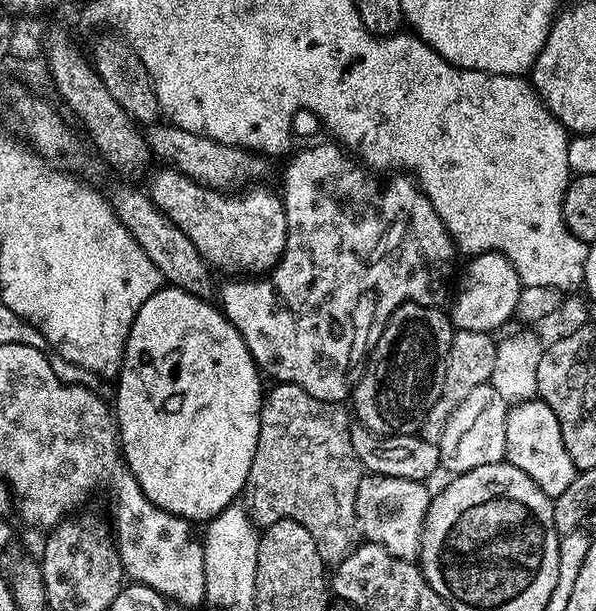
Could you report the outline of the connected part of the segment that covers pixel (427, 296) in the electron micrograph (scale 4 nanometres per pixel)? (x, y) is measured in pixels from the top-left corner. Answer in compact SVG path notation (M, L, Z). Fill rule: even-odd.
M332 143L333 145L313 145L310 149L301 149L289 162L285 165L285 193L283 192L283 200L285 203L285 219L287 221L287 243L285 244L285 250L283 255L277 261L275 268L269 270L268 273L264 274L260 279L229 279L229 282L225 286L220 286L219 297L221 293L221 301L219 300L219 308L222 313L225 314L226 319L228 319L232 325L237 328L239 335L243 339L243 343L247 343L249 348L249 353L253 357L253 362L258 367L258 370L266 378L277 377L278 382L294 385L299 387L303 391L307 391L307 395L311 395L315 399L323 399L324 401L335 401L338 403L344 402L346 398L352 394L353 390L357 388L357 380L361 378L361 372L365 370L365 363L369 359L369 350L373 348L373 342L377 340L379 334L381 334L381 326L385 324L385 318L392 315L395 308L395 300L393 301L393 296L396 293L409 293L405 294L408 300L414 301L416 305L432 305L434 307L440 306L442 304L441 300L445 296L448 298L451 293L451 285L449 289L449 280L454 280L455 269L453 273L453 253L455 254L455 246L453 243L453 237L447 231L447 227L443 223L443 219L439 219L439 215L435 211L435 207L431 207L431 203L427 199L427 195L422 191L420 185L417 184L416 180L409 175L393 175L390 181L380 181L378 174L376 172L370 171L366 166L362 165L360 161L354 159L340 144Z

